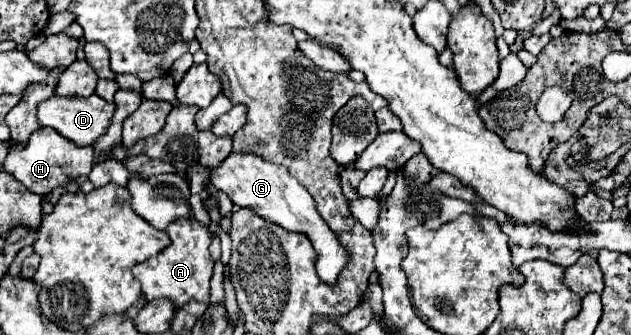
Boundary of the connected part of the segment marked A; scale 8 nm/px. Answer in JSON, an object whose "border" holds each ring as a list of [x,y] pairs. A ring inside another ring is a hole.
{"border":[[[191,217],[179,219],[179,223],[171,223],[171,227],[167,227],[167,235],[171,237],[171,245],[167,249],[133,267],[133,275],[141,281],[147,301],[169,297],[177,307],[183,307],[191,299],[209,303],[209,281],[213,275],[213,261],[209,255],[209,229]]]}

